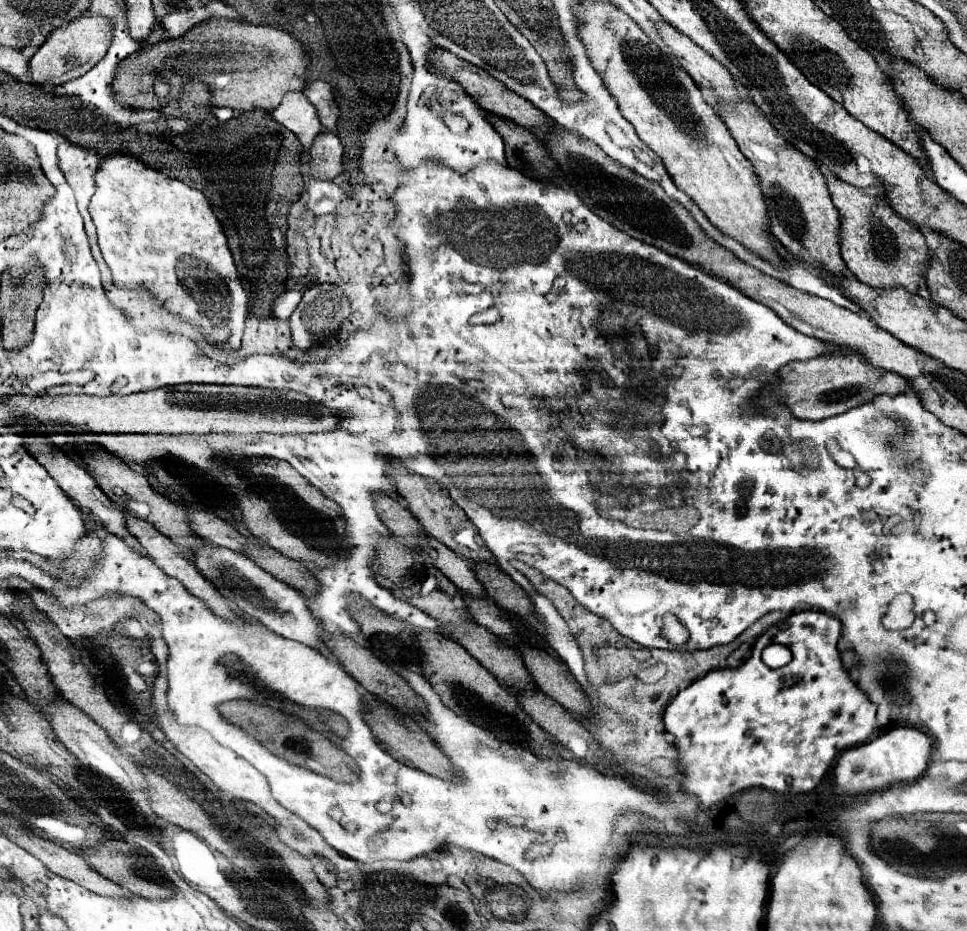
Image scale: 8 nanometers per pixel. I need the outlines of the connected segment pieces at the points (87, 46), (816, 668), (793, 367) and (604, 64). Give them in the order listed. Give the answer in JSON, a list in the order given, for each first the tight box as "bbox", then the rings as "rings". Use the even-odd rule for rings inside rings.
[{"bbox":[29,13,113,85],"rings":[[[85,13],[85,15],[69,21],[69,25],[61,25],[61,29],[55,29],[47,37],[45,45],[41,45],[37,49],[37,53],[33,55],[33,59],[29,63],[33,83],[61,85],[75,77],[81,77],[89,69],[93,69],[93,65],[97,65],[97,61],[101,61],[101,57],[105,57],[105,53],[109,51],[111,39],[113,39],[113,21],[103,15]]]},{"bbox":[663,613,877,811],"rings":[[[793,613],[769,627],[757,639],[751,649],[751,657],[741,667],[709,671],[667,705],[663,721],[665,731],[675,737],[673,745],[683,773],[681,793],[697,797],[701,811],[709,811],[711,807],[751,787],[771,789],[787,797],[809,793],[819,785],[825,771],[841,751],[857,747],[869,739],[877,725],[877,705],[873,705],[867,695],[857,689],[857,685],[849,679],[849,673],[843,669],[837,653],[839,635],[841,623],[827,613]],[[769,643],[787,645],[793,653],[793,661],[781,669],[765,667],[761,651]]]},{"bbox":[759,353,911,421],"rings":[[[859,353],[821,355],[809,361],[793,361],[779,369],[779,379],[781,383],[777,387],[761,393],[759,405],[771,407],[775,401],[785,401],[795,417],[811,421],[821,421],[845,413],[857,405],[871,401],[877,395],[895,397],[911,387],[911,381],[903,381],[903,377],[893,371],[883,371],[869,365],[865,359],[861,359]]]},{"bbox":[573,1,777,263],"rings":[[[579,1],[573,9],[577,9],[577,33],[581,41],[585,41],[593,69],[601,73],[621,115],[635,127],[639,139],[663,159],[675,185],[685,191],[725,235],[775,263],[777,253],[765,231],[767,207],[753,165],[745,159],[725,123],[705,101],[699,85],[685,69],[675,65],[655,41],[649,41],[625,11],[607,1]]]}]

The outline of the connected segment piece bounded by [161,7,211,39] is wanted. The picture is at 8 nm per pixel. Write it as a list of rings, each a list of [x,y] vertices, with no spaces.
[[[205,7],[195,9],[195,11],[179,11],[179,13],[171,13],[167,17],[163,17],[161,27],[163,27],[163,35],[165,37],[181,37],[191,25],[197,25],[199,21],[211,19],[211,15],[205,11]]]

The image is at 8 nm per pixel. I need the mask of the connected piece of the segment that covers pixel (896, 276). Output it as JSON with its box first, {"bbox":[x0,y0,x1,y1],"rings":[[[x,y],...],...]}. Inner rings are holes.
{"bbox":[827,175,929,293],"rings":[[[833,175],[831,179],[827,179],[827,187],[833,205],[839,209],[839,245],[841,257],[849,271],[871,287],[901,285],[907,291],[915,293],[919,283],[923,283],[921,273],[925,273],[929,257],[923,233],[887,205],[885,189],[879,183],[867,189],[857,189]]]}

